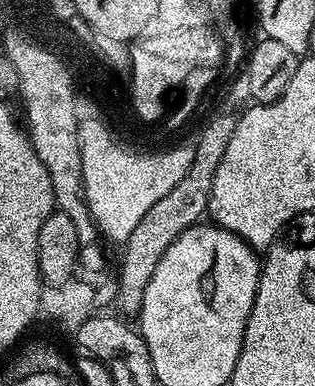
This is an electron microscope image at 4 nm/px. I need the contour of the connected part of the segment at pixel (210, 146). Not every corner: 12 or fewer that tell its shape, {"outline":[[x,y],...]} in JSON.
{"outline":[[237,118],[194,141],[190,171],[123,244],[116,305],[137,316],[166,247],[208,213]]}

